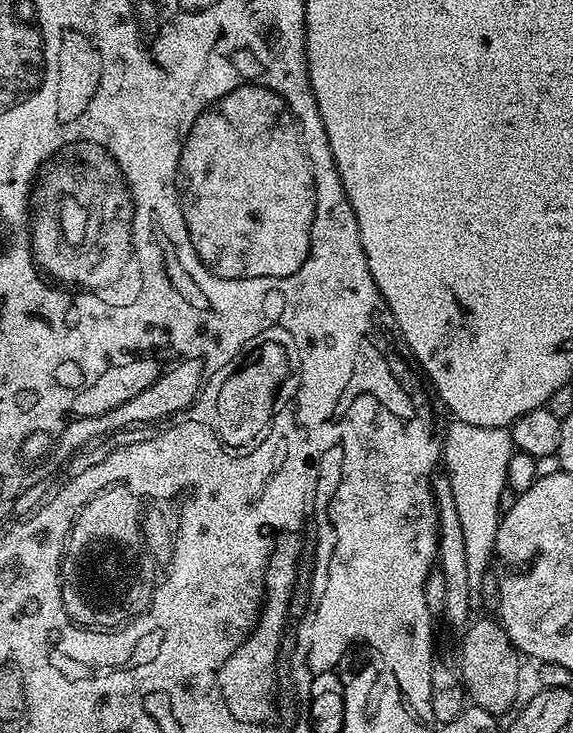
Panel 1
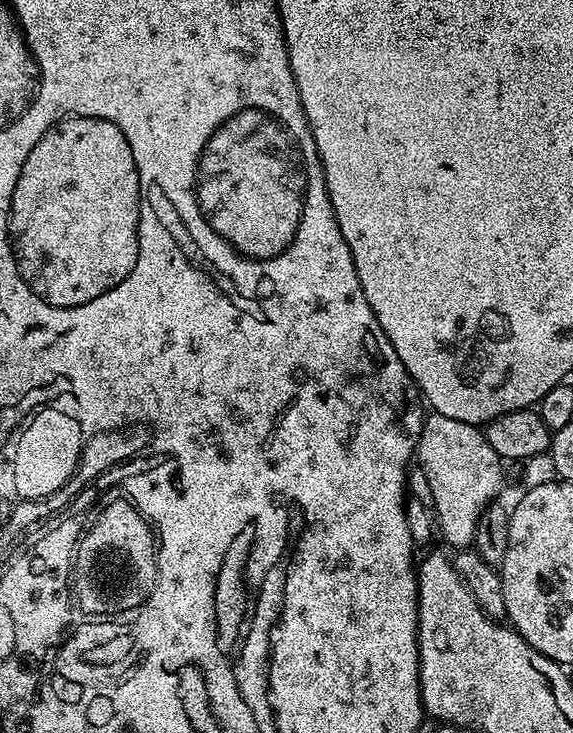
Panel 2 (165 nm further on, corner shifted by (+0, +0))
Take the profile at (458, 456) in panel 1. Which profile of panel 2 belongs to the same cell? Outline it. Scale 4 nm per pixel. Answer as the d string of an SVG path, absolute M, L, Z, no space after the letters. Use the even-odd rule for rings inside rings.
M432 414L424 421L414 460L417 465L420 463L424 471L441 538L452 550L467 549L475 538L480 515L497 499L495 496L500 488L502 459L477 425Z

